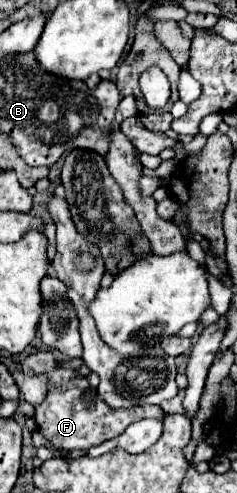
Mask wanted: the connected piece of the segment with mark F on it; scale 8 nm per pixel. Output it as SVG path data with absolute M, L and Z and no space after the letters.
M37 352L31 354L25 362L23 362L23 372L27 376L31 374L41 374L47 372L51 382L49 382L49 394L45 398L43 404L35 406L35 422L37 422L37 430L49 440L49 444L53 448L65 448L65 450L87 450L91 446L99 446L105 440L117 438L125 432L125 428L137 420L143 418L163 418L165 412L161 410L161 406L133 406L129 410L113 410L109 408L101 398L97 398L97 402L93 402L91 406L85 406L81 396L85 394L85 390L89 388L89 382L85 376L75 376L73 370L55 370L55 358L51 352Z

